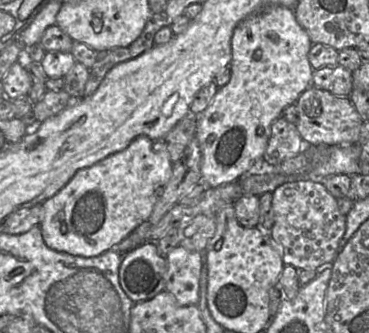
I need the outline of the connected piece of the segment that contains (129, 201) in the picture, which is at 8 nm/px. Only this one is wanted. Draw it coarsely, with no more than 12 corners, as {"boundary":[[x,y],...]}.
{"boundary":[[141,135],[42,202],[56,251],[96,257],[146,221],[173,163]]}

